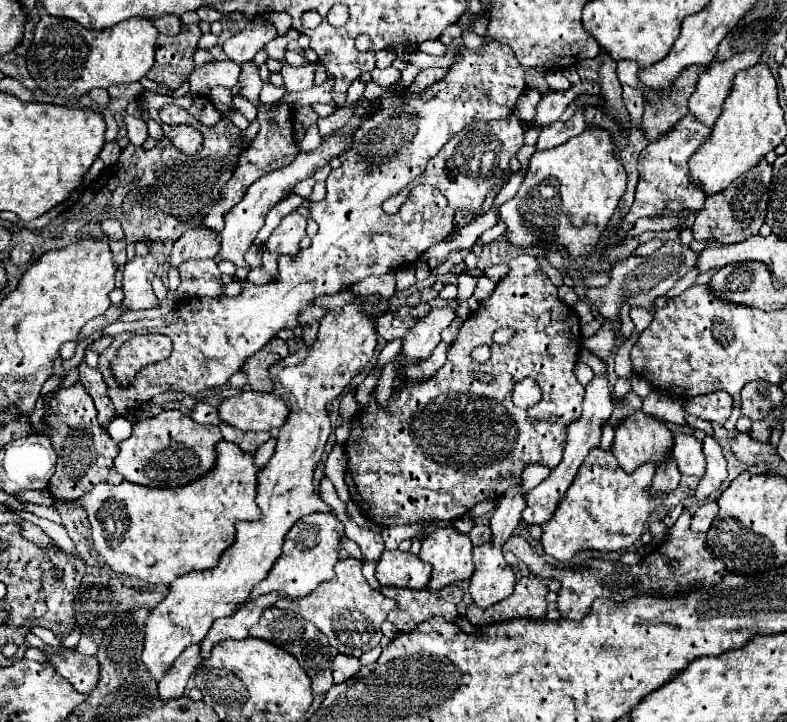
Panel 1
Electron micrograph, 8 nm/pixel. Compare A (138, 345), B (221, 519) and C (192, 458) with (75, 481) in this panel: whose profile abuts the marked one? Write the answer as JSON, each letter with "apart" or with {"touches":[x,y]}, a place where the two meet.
{"A":"apart","B":{"touches":[97,484]},"C":{"touches":[113,464]}}

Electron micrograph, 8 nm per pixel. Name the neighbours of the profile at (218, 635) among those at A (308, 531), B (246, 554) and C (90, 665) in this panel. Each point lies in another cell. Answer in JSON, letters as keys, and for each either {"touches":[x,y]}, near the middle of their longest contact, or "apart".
{"A":{"touches":[265,593]},"B":{"touches":[220,619]},"C":"apart"}

